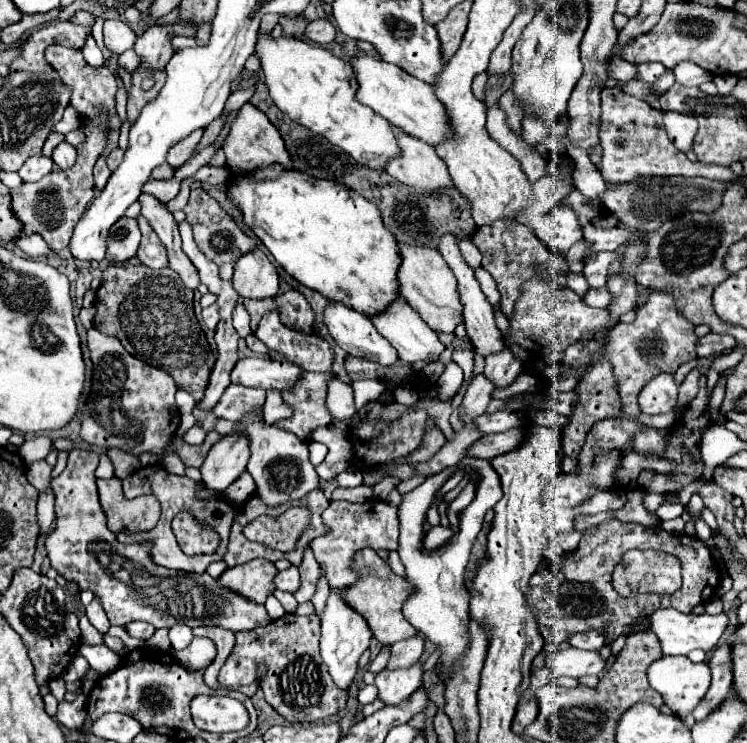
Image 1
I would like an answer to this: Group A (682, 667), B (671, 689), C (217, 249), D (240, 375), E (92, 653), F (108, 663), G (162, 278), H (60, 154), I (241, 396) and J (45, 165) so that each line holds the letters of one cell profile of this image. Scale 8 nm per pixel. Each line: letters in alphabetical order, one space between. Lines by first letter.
A B
C
D
E F
G
H
I
J

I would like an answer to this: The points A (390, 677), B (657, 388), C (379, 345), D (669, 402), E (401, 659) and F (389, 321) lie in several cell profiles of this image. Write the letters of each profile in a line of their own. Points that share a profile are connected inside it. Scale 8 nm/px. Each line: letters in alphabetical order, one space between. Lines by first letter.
A
B D
C
E
F

